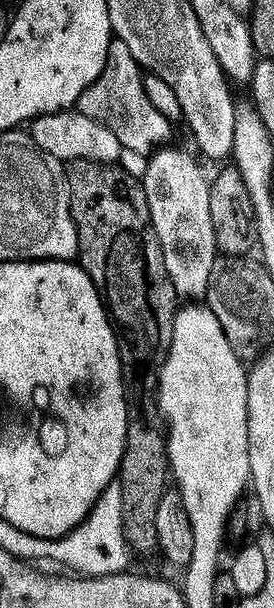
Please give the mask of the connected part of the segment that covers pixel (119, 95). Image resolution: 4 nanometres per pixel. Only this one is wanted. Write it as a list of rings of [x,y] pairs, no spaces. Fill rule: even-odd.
[[[125,61],[118,67],[107,66],[100,78],[91,87],[84,89],[84,93],[78,98],[76,107],[82,114],[100,121],[112,133],[116,133],[123,148],[135,151],[144,156],[149,156],[155,149],[161,148],[167,142],[172,123],[160,114],[156,109],[144,102],[143,92],[129,87],[130,74],[136,71],[135,64]],[[166,139],[166,140],[165,140]]]

